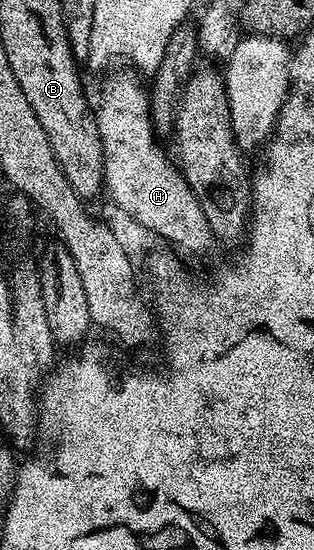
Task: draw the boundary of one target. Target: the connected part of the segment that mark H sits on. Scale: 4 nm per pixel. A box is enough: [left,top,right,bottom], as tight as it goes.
[96,69,210,252]

